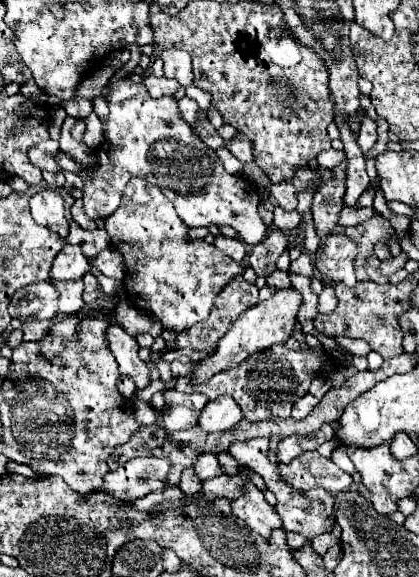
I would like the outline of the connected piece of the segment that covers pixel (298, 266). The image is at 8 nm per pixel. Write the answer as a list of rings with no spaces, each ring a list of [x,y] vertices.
[[[303,252],[295,262],[291,262],[289,270],[291,270],[293,274],[303,274],[303,276],[309,276],[309,278],[311,278],[313,272],[315,272],[315,266],[313,266],[311,256],[309,256],[307,252]]]

